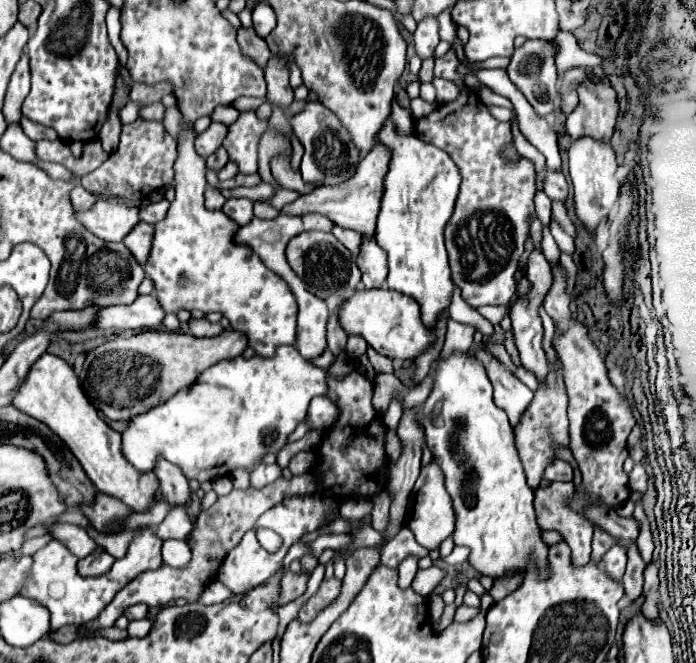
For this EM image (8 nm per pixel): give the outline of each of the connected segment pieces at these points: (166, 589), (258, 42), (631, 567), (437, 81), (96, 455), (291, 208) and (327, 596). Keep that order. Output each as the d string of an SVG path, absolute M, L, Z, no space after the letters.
M312 471L312 473L304 473L300 477L294 477L294 479L284 479L282 477L274 483L270 483L270 485L266 485L264 489L252 489L252 487L244 489L244 491L234 489L230 495L218 497L218 501L210 509L202 511L196 519L192 539L188 541L188 545L192 549L192 561L188 563L188 567L172 569L172 567L164 565L156 571L140 573L136 579L132 579L124 589L120 589L116 593L112 603L96 619L92 619L92 623L84 623L80 627L80 631L84 631L84 635L94 635L100 629L108 629L116 623L116 619L124 613L126 607L136 605L136 603L146 603L148 607L164 607L164 605L168 605L170 601L174 601L178 597L184 597L188 603L194 603L200 597L200 593L204 591L204 587L216 579L216 573L218 573L220 563L226 557L226 553L234 545L240 543L242 535L256 525L256 521L262 513L276 507L286 497L308 495L308 493L316 491L316 483L318 483L318 475Z
M240 27L238 29L238 43L240 43L240 49L244 55L252 57L260 67L266 67L272 53L266 47L266 41L262 37L258 37L252 27Z
M626 543L626 549L628 549L628 567L626 567L626 573L624 573L624 589L626 589L626 597L630 601L638 599L642 595L642 583L644 583L644 561L638 553L638 547L636 543Z
M434 77L434 79L432 79L432 85L436 87L436 97L438 97L440 103L452 101L452 99L456 99L456 95L460 95L460 87L456 87L456 83L452 83L452 81L448 81L448 79Z
M44 353L40 359L36 359L18 393L14 395L12 405L32 415L34 419L44 421L52 431L56 431L56 435L72 449L98 491L120 499L134 513L144 513L152 507L160 487L158 477L154 473L140 473L130 463L126 463L120 451L120 433L110 429L98 417L98 411L84 395L76 373L64 359L50 353Z
M376 143L372 151L358 163L356 175L348 179L348 183L340 183L340 187L320 187L308 195L298 197L294 203L284 207L284 213L288 215L306 215L306 213L322 213L330 217L336 225L358 231L362 237L374 237L372 231L376 231L376 211L380 211L380 191L384 185L384 171L388 171L388 155L390 151Z
M324 579L322 583L320 583L320 587L318 587L318 591L300 607L300 611L298 611L298 619L302 621L302 623L308 623L308 621L312 621L324 607L328 607L336 597L338 597L338 593L340 593L340 581L338 579Z

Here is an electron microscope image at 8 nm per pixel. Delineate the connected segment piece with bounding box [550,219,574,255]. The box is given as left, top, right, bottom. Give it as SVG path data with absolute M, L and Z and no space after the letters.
M554 219L550 223L550 233L554 235L554 239L556 239L556 243L558 243L558 247L560 247L562 253L568 253L568 255L574 253L574 239L570 235L566 235Z

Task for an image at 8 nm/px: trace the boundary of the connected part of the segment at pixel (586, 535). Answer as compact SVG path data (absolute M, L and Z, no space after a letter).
M552 483L546 489L536 489L534 507L538 525L542 529L560 531L566 543L572 549L572 559L576 565L584 565L590 561L590 543L592 543L592 523L568 507L564 507L564 499L568 499L574 491L572 483Z

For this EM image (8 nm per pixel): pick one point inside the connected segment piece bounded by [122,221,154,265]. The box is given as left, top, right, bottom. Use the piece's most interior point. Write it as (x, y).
(139, 240)

